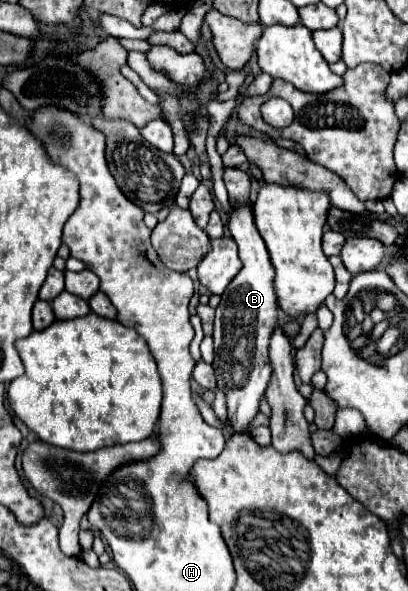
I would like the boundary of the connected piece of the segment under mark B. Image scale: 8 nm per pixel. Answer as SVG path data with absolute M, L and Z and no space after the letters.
M232 205L232 219L228 227L232 239L238 243L244 267L230 281L228 289L222 293L220 305L216 307L212 367L216 371L216 389L226 393L228 421L234 433L246 433L258 415L260 401L266 397L266 389L274 373L268 345L274 329L278 327L278 299L274 289L276 273L268 249L254 225L250 205Z

